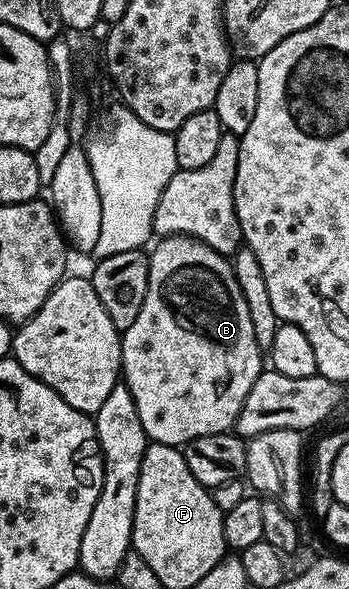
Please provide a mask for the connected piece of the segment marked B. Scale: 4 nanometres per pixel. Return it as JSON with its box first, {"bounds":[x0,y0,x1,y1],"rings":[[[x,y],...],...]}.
{"bounds":[122,235,264,448],"rings":[[[168,235],[159,238],[153,244],[154,251],[149,252],[150,272],[148,273],[148,293],[144,297],[144,305],[140,305],[140,313],[136,321],[128,325],[122,337],[122,373],[124,385],[132,393],[132,401],[136,401],[136,413],[140,413],[140,425],[144,425],[147,440],[163,443],[169,447],[181,448],[193,439],[208,437],[208,433],[230,431],[236,417],[244,405],[244,397],[248,397],[248,389],[256,385],[256,377],[264,370],[264,351],[256,341],[256,333],[252,333],[252,317],[248,317],[248,301],[244,301],[244,293],[240,293],[240,285],[234,276],[231,260],[227,256],[216,253],[208,245],[204,245],[191,235]]]}

